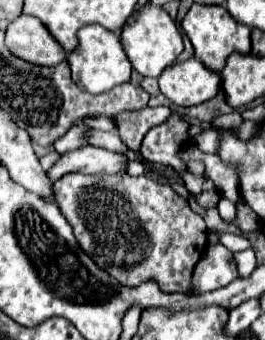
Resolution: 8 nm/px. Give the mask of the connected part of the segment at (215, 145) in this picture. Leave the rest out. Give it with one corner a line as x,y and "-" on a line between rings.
209,128
207,132
199,134
193,138
195,146
201,150
201,152
207,152
207,154
217,154
219,152
219,142
221,142
221,130
215,130
215,128

